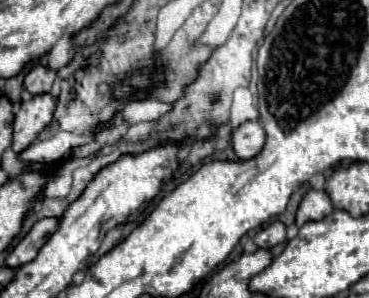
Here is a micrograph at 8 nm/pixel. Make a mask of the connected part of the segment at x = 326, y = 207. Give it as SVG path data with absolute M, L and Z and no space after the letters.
M308 190L304 194L304 198L300 200L300 208L296 212L296 226L300 228L306 222L322 220L332 210L334 210L334 206L332 206L332 202L330 202L326 192L322 192L322 190Z

